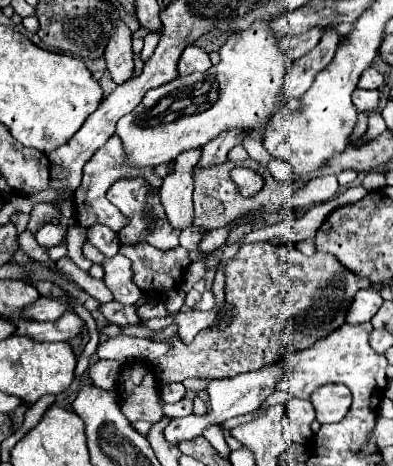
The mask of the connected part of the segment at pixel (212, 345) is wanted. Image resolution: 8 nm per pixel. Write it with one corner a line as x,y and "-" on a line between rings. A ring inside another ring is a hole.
256,242
244,244
236,256
226,264
226,300
222,312
218,312
216,320
200,330
190,344
184,344
182,338
170,336
168,352
154,362
154,372
160,384
182,382
186,378
232,378
242,372
256,372
272,362
276,362
282,352
296,352
310,348
310,344
318,342
320,338
328,336
330,332
338,330
346,324
346,312
360,288
366,288
368,278
360,278
350,272
344,264
340,264
332,254
314,252
312,256
304,256
300,250
288,244
270,244
270,242
-
226,310
232,310
230,322
226,328
216,330
218,324
226,322

